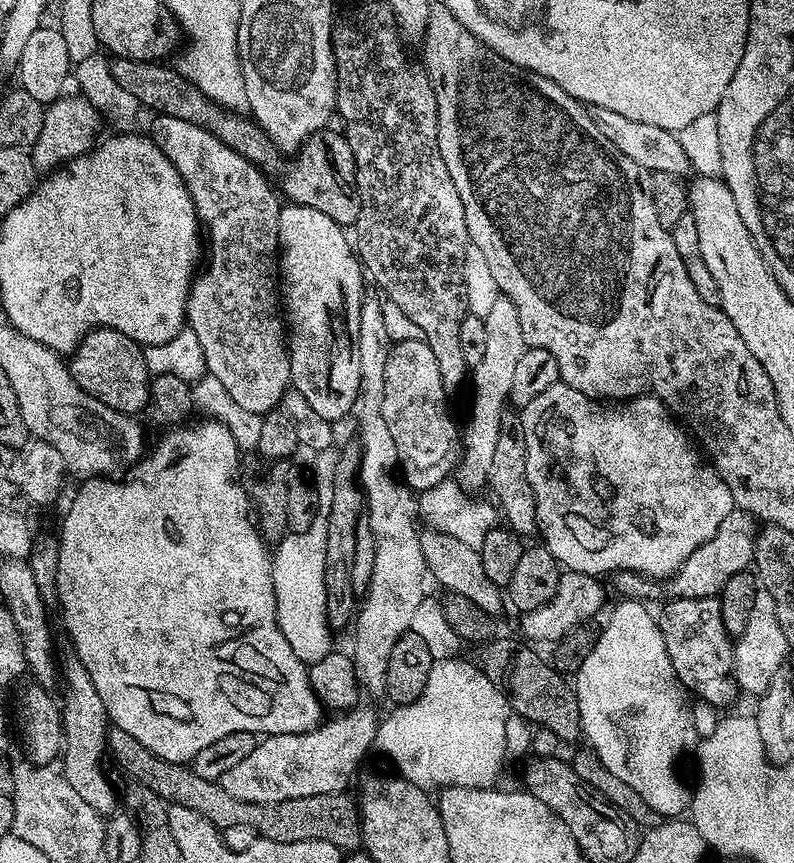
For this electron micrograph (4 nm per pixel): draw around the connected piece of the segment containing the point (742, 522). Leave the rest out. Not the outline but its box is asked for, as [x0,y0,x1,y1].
[664,510,757,598]

